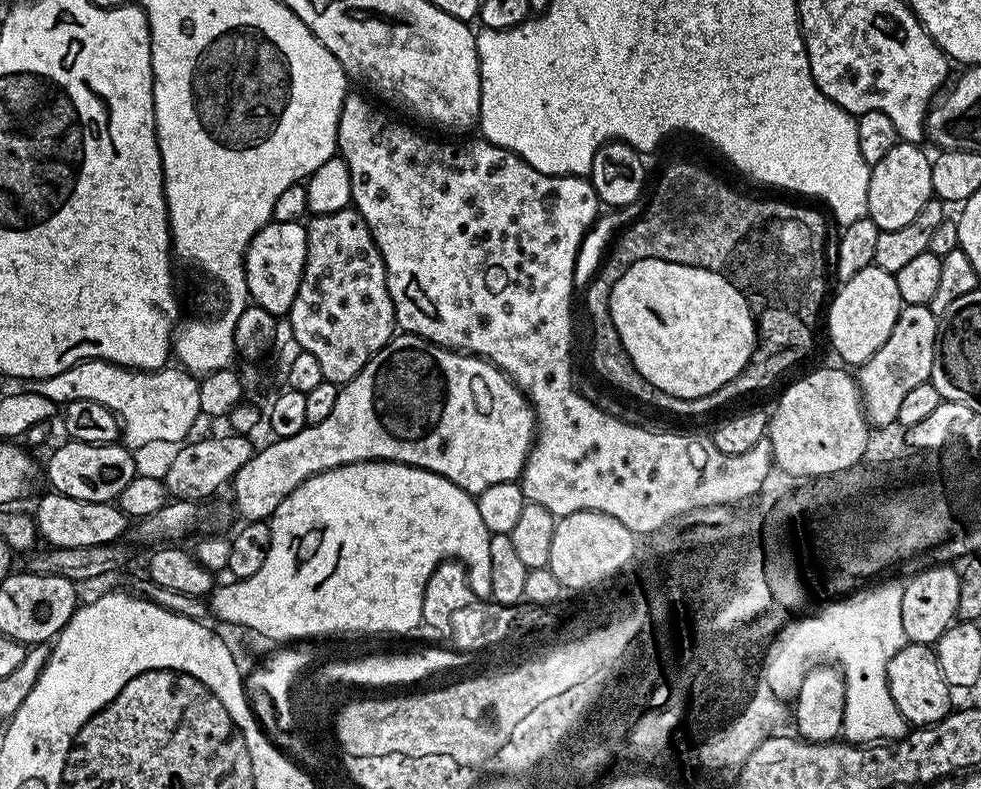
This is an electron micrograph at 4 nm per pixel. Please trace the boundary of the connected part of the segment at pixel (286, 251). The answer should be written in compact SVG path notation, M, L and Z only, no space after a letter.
M272 220L250 242L248 252L244 256L246 270L246 286L253 305L269 311L277 318L288 315L294 298L298 294L298 286L302 282L304 263L306 262L307 227L301 221L278 222Z

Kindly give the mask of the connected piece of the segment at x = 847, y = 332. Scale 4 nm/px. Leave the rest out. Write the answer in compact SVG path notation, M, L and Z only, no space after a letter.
M878 267L863 268L854 274L854 278L839 285L836 297L831 297L826 308L828 336L832 339L832 348L845 360L845 365L865 364L890 338L894 326L900 317L901 303L898 294L898 282L893 273Z

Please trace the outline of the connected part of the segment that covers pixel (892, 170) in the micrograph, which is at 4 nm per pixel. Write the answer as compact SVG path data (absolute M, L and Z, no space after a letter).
M897 142L882 162L871 165L867 219L874 221L881 232L902 230L902 226L914 222L914 218L918 218L918 210L933 199L932 160L922 149L920 144Z

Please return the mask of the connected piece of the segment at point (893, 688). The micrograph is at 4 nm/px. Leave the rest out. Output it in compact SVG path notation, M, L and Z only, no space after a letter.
M905 643L904 648L890 658L888 689L890 698L894 698L894 706L898 706L912 726L936 724L954 708L954 692L946 678L942 678L942 666L938 666L935 647L926 644Z

